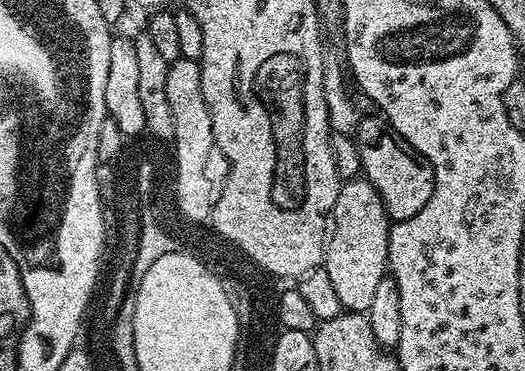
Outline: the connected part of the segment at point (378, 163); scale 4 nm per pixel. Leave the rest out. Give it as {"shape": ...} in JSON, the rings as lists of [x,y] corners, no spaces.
{"shape":[[[363,116],[356,130],[356,140],[360,151],[360,163],[365,180],[376,187],[391,222],[412,219],[432,199],[434,190],[434,169],[404,135],[390,126],[381,116]]]}

